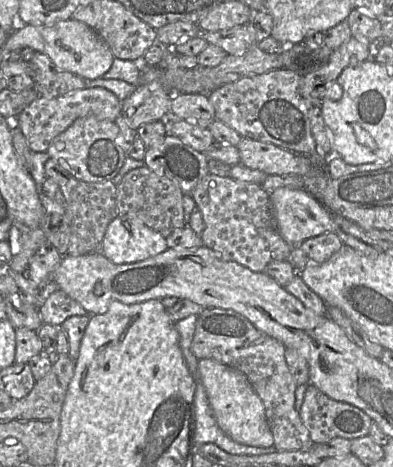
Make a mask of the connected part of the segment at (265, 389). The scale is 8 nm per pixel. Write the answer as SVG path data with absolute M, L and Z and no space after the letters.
M205 308L198 315L191 351L200 359L213 359L241 371L262 400L276 451L309 450L314 444L295 409L296 382L285 359L285 346L257 329L231 309Z

